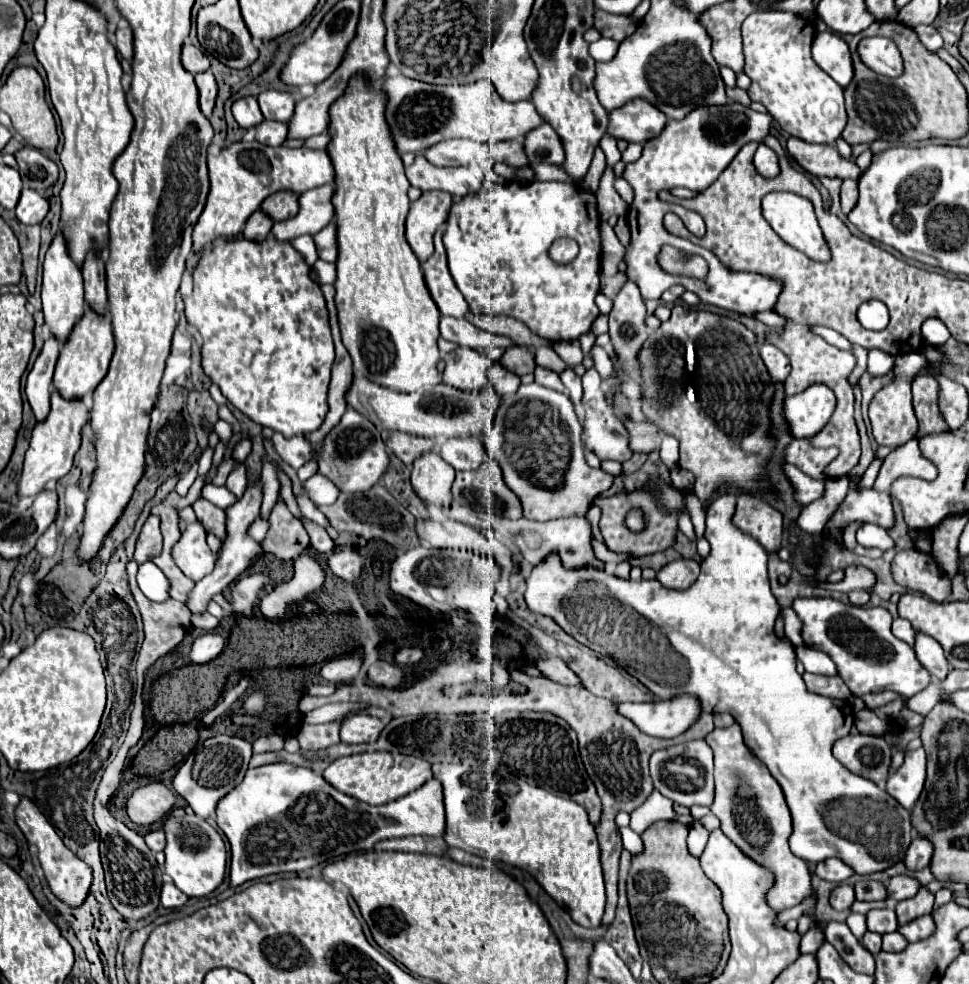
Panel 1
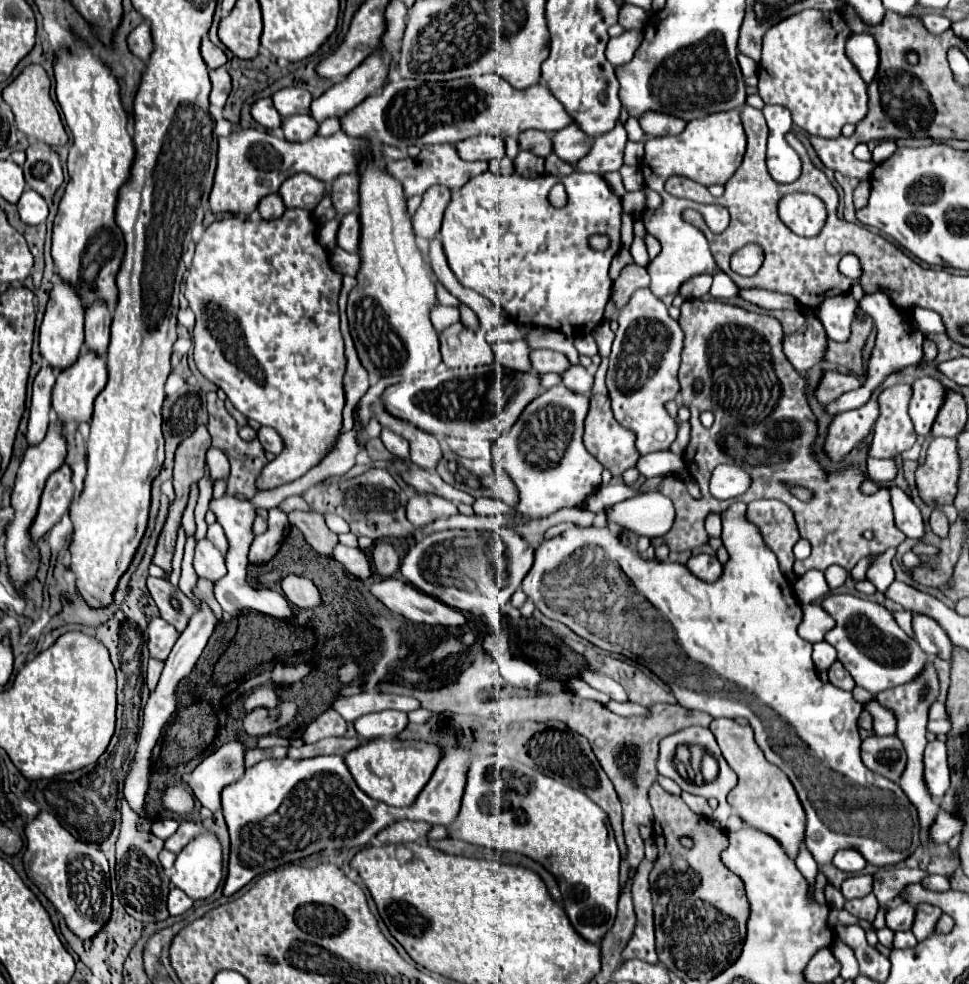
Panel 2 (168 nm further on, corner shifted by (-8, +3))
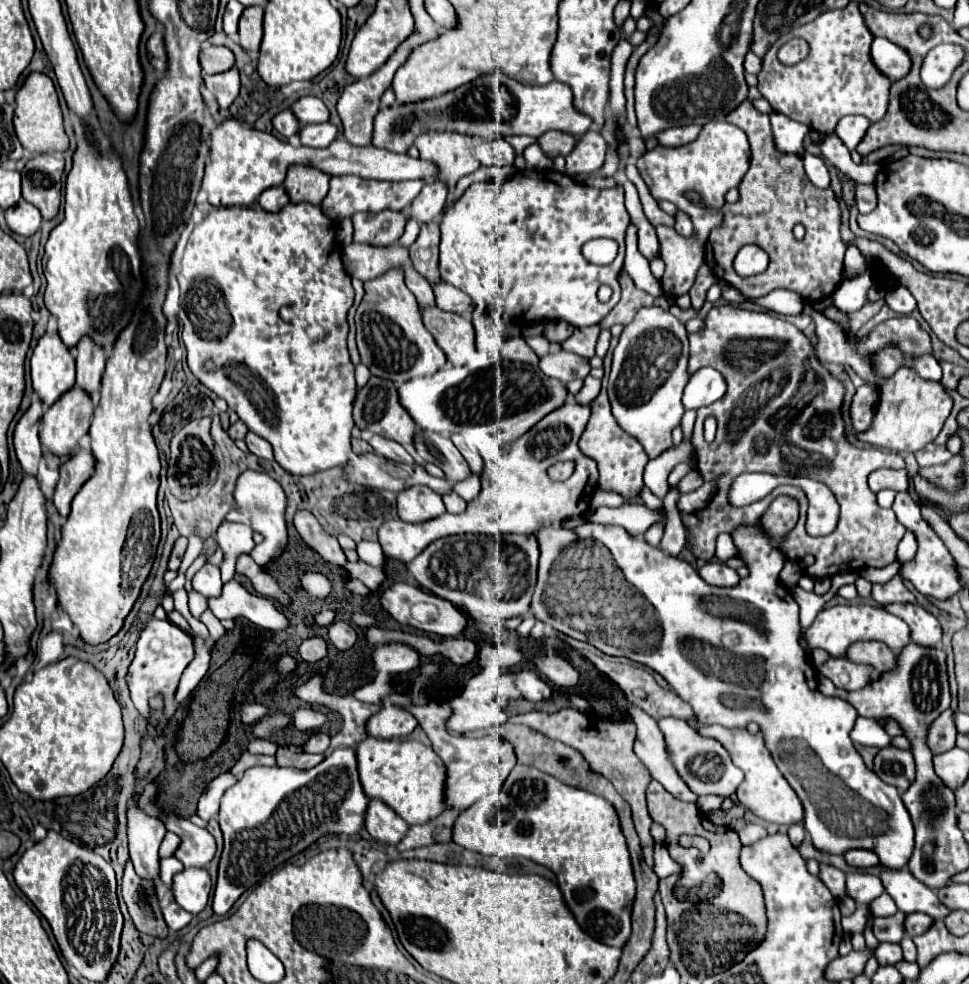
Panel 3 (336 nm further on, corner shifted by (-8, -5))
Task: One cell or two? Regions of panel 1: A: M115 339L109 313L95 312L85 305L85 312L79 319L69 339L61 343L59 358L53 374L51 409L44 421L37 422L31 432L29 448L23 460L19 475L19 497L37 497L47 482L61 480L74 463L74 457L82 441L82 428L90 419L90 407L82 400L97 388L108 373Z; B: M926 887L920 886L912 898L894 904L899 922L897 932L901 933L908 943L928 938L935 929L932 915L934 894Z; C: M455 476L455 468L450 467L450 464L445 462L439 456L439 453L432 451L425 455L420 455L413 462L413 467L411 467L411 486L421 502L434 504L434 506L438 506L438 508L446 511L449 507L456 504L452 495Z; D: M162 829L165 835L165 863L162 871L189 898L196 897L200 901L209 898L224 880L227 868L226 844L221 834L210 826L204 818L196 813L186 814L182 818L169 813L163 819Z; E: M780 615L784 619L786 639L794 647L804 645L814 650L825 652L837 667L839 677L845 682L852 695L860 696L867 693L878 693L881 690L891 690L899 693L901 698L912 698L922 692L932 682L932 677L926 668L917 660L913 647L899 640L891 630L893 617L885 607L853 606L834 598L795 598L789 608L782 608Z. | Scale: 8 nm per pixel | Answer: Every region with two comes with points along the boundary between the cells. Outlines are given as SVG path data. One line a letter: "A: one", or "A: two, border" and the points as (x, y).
A: two, border (54, 388), (63, 397), (77, 397), (81, 399)
B: two, border (931, 914), (923, 914), (899, 925)
C: one
D: one
E: two, border (790, 607), (800, 621), (800, 637), (803, 644)

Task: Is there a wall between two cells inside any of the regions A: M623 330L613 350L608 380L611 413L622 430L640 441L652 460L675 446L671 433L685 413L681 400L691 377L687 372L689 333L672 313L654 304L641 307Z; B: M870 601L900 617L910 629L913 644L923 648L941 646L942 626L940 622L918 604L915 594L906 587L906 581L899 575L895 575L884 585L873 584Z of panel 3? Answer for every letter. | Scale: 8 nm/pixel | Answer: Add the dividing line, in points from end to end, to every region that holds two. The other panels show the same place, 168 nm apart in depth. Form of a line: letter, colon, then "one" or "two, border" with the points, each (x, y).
A: one
B: two, border (917, 602), (891, 603), (884, 606)

